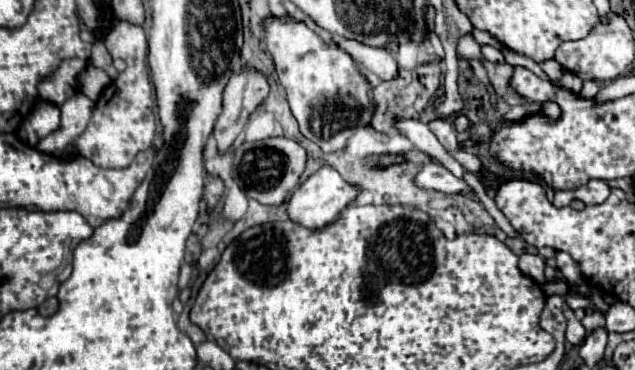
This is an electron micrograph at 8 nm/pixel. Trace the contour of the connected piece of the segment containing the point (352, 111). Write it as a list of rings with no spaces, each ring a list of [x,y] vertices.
[[[269,18],[265,24],[267,24],[265,42],[275,60],[279,82],[283,84],[283,88],[287,92],[287,100],[289,100],[295,120],[299,122],[301,134],[305,138],[309,138],[311,142],[315,142],[323,152],[341,152],[345,148],[347,140],[355,134],[355,130],[363,128],[371,122],[373,106],[369,102],[369,94],[371,94],[369,82],[357,72],[357,68],[347,52],[343,52],[341,48],[329,48],[305,24],[281,20],[281,18]]]

